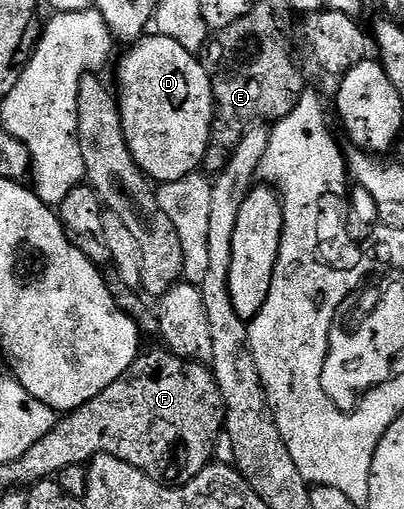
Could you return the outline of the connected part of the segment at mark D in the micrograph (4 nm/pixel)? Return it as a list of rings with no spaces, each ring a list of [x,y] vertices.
[[[147,35],[142,38],[134,47],[119,61],[119,89],[117,88],[117,100],[119,103],[119,114],[123,117],[123,131],[127,135],[127,143],[131,146],[133,159],[138,163],[142,173],[155,183],[164,183],[181,179],[196,172],[202,166],[207,148],[211,142],[211,122],[215,120],[215,90],[211,88],[211,75],[206,64],[198,61],[192,50],[181,47],[177,39],[160,37],[158,35]]]

